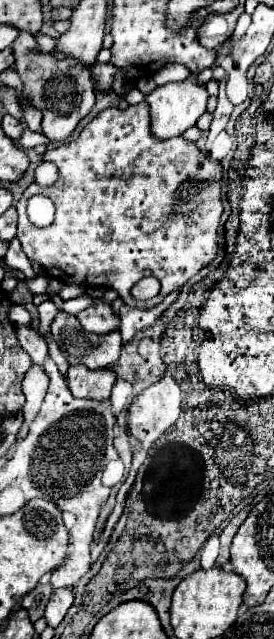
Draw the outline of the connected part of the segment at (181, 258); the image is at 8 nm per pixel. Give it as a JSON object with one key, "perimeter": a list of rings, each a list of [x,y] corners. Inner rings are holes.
{"perimeter":[[[146,102],[132,104],[126,110],[102,110],[76,138],[44,154],[44,160],[58,166],[60,176],[56,184],[40,188],[32,182],[16,202],[22,250],[30,260],[40,262],[48,276],[58,278],[64,284],[112,288],[124,304],[134,308],[158,306],[172,290],[180,290],[196,272],[208,266],[218,252],[218,224],[224,212],[220,196],[222,184],[220,180],[198,180],[198,176],[202,176],[200,166],[204,158],[206,154],[198,144],[184,136],[174,136],[174,140],[158,140],[156,136],[150,136],[150,112],[146,112]],[[32,194],[44,194],[56,206],[56,218],[48,228],[36,228],[26,216],[26,200]],[[144,276],[158,278],[162,288],[156,298],[140,302],[130,296],[130,288]]]}

